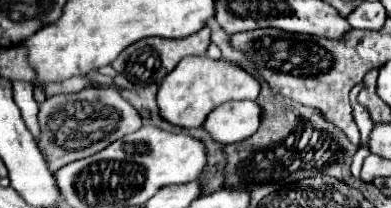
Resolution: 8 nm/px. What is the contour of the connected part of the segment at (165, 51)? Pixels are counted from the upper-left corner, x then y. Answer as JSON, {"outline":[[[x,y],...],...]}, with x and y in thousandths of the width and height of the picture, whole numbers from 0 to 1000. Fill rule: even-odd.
{"outline":[[[519,135],[478,183],[458,183],[458,192],[427,192],[427,183],[366,183],[335,221],[325,221],[309,269],[299,288],[289,288],[289,327],[320,365],[330,394],[340,404],[381,404],[381,394],[396,394],[407,404],[417,365],[427,365],[453,308],[458,288],[468,288],[473,269],[519,269],[529,250],[529,221],[535,221],[535,173],[540,173],[540,144],[535,135]]]}

